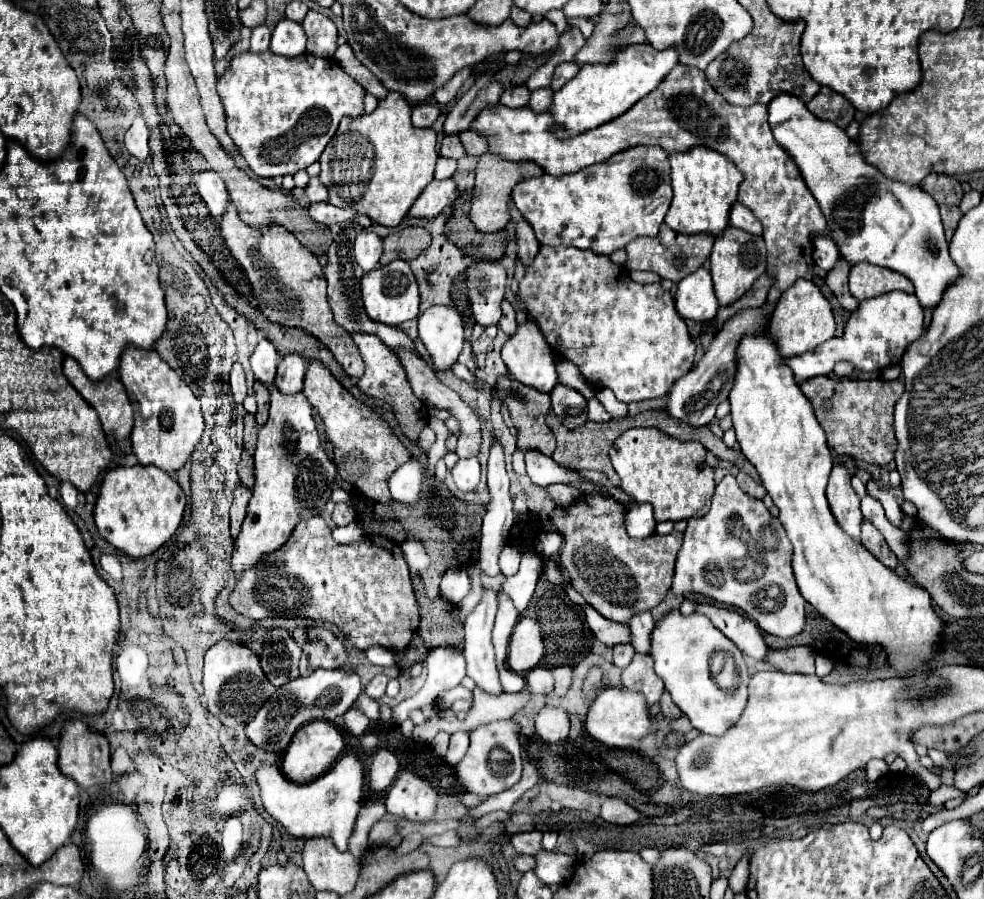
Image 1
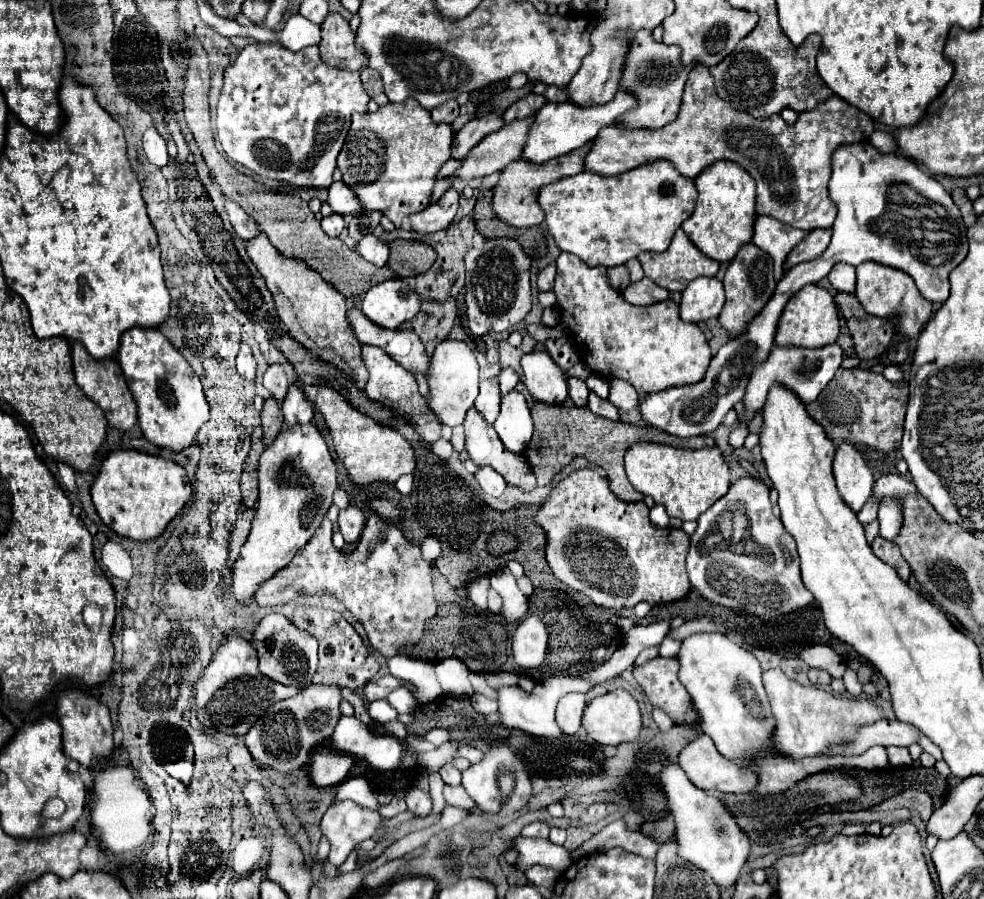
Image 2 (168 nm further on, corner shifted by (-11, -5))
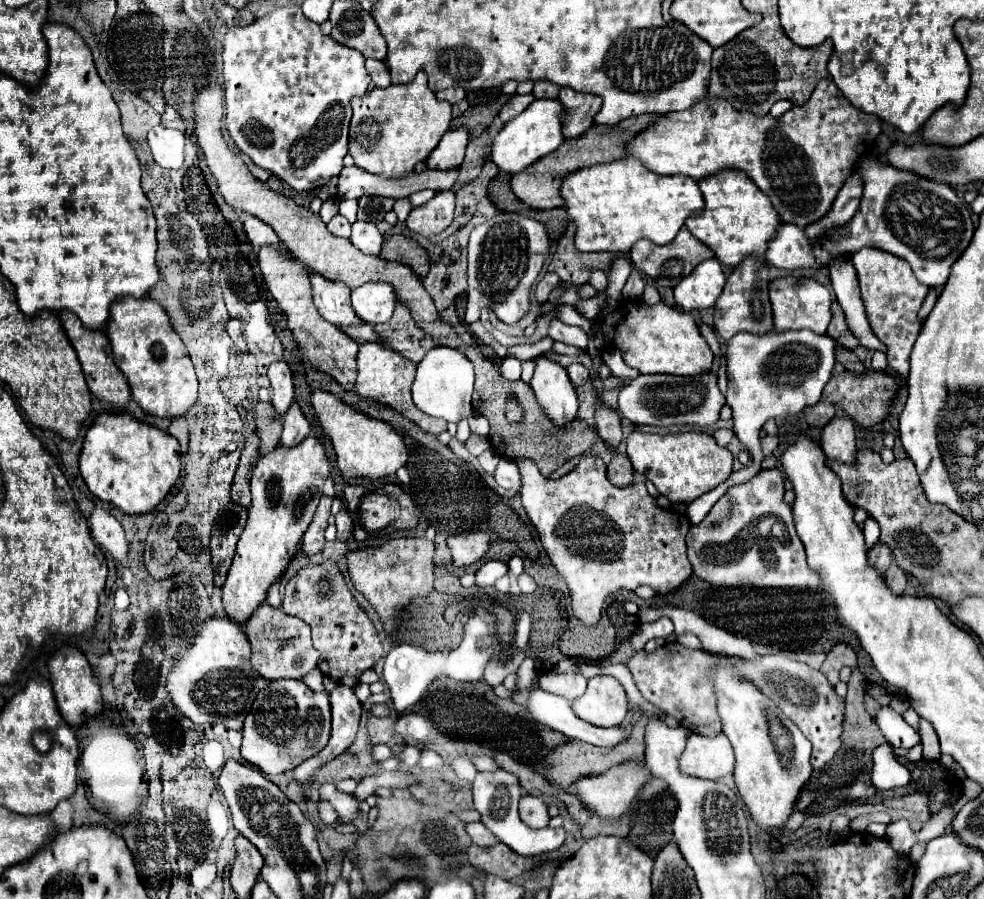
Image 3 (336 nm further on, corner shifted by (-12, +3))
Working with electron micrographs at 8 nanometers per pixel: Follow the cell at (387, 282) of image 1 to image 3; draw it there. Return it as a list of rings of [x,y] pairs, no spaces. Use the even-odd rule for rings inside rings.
[[[370,281],[352,289],[352,309],[370,325],[386,323],[396,307],[396,289],[384,281]]]

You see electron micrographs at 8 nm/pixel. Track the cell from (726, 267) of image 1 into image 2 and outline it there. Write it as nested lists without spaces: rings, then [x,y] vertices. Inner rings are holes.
[[[753,243],[741,247],[737,257],[729,263],[723,285],[725,285],[727,301],[725,301],[725,305],[721,309],[719,323],[731,337],[739,337],[741,333],[745,333],[747,325],[759,315],[759,311],[767,305],[767,299],[771,299],[771,295],[775,291],[777,283],[773,279],[771,259],[759,247],[755,247]]]

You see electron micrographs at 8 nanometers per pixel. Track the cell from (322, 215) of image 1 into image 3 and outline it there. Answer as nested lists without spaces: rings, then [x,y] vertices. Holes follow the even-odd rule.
[[[334,215],[328,223],[328,231],[332,235],[338,235],[338,237],[350,237],[350,223],[342,215]]]

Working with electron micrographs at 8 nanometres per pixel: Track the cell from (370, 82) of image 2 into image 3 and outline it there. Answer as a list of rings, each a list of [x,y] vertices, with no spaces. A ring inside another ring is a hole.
[[[368,59],[366,61],[368,73],[372,77],[372,83],[376,87],[388,87],[390,85],[390,75],[388,75],[388,67],[384,61],[376,61],[376,59]]]

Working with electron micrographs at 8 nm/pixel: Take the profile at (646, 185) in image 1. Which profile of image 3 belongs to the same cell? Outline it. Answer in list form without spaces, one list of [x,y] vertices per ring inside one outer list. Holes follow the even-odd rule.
[[[618,159],[572,171],[560,183],[560,195],[576,225],[574,243],[578,251],[628,253],[638,239],[666,245],[676,237],[686,217],[704,209],[704,199],[694,179],[648,171],[636,159]]]

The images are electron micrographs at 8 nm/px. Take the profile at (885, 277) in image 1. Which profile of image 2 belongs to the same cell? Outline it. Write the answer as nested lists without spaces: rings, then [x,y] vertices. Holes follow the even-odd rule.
[[[865,261],[857,267],[855,295],[869,315],[881,319],[893,319],[895,323],[899,323],[899,333],[905,337],[919,335],[933,313],[933,303],[919,295],[919,289],[915,287],[915,283],[911,283],[911,277],[905,271],[897,271],[893,267],[875,261]]]

